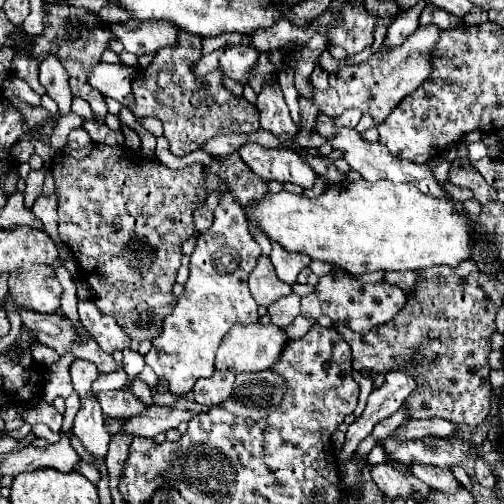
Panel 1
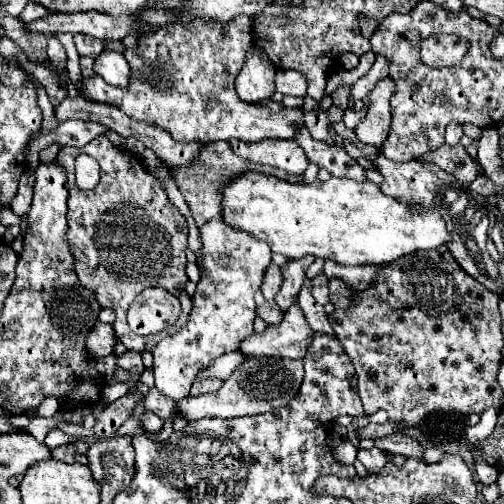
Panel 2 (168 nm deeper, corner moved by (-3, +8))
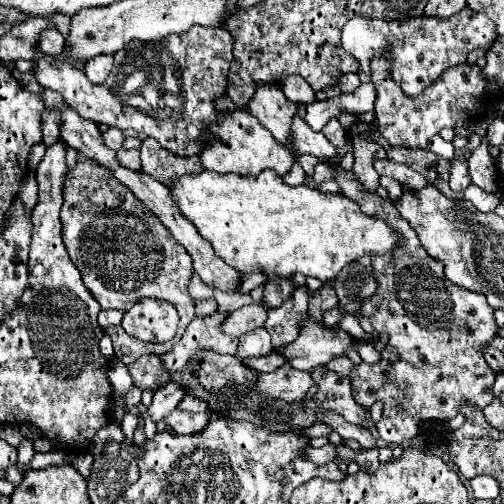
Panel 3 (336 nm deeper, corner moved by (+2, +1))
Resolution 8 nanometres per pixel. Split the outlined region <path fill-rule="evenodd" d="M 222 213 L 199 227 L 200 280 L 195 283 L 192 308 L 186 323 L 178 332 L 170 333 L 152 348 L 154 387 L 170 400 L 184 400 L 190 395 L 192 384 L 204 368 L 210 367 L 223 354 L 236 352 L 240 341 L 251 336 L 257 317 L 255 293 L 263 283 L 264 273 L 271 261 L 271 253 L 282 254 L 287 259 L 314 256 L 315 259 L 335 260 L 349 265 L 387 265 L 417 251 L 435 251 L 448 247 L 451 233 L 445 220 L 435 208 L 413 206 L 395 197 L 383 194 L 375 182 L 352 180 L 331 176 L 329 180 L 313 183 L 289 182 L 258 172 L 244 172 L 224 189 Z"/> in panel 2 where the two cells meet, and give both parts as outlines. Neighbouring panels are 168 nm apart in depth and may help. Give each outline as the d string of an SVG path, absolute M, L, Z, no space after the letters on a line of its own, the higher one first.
M244 172L224 189L221 203L222 215L227 224L268 244L274 253L282 254L287 259L314 256L315 259L335 260L349 265L387 265L395 263L403 256L414 255L417 251L435 251L448 247L451 233L446 228L445 220L435 208L413 206L395 197L383 194L375 182L352 180L347 177L331 176L329 180L313 183L289 182L287 179L274 178L258 172Z
M222 213L199 227L199 232L200 280L194 285L196 291L191 297L192 308L186 323L152 348L154 387L175 401L190 395L194 380L204 368L223 354L238 351L240 341L251 336L258 315L255 293L272 262L272 250L266 242L230 226Z

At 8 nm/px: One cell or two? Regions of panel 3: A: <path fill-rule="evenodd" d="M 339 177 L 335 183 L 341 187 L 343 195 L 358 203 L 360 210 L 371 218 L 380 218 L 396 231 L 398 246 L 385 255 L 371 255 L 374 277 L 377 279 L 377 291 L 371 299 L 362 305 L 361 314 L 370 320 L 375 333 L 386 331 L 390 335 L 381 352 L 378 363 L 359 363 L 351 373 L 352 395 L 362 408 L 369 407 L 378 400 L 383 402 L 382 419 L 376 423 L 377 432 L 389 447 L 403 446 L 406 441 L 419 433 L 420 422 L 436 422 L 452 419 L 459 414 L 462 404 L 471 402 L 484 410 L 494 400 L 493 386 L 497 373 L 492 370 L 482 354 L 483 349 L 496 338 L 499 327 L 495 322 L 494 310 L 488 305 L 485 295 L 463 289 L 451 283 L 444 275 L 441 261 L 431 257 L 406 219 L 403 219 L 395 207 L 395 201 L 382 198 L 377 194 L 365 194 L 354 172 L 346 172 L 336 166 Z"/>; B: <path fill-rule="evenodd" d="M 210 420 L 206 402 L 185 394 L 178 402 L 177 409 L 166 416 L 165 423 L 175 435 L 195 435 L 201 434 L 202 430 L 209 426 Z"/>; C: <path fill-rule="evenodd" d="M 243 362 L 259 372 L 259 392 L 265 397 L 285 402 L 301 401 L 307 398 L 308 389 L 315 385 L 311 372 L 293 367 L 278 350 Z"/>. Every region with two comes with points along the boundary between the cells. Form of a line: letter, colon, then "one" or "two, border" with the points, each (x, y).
A: one
B: two, border (177, 408), (192, 413), (207, 412)
C: two, border (287, 362), (269, 372), (259, 372)

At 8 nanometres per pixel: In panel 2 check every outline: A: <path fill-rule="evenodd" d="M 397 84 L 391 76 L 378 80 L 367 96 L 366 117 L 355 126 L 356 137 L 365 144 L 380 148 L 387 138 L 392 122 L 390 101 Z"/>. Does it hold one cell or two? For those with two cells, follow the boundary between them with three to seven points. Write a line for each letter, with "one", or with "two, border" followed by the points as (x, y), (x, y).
A: one

